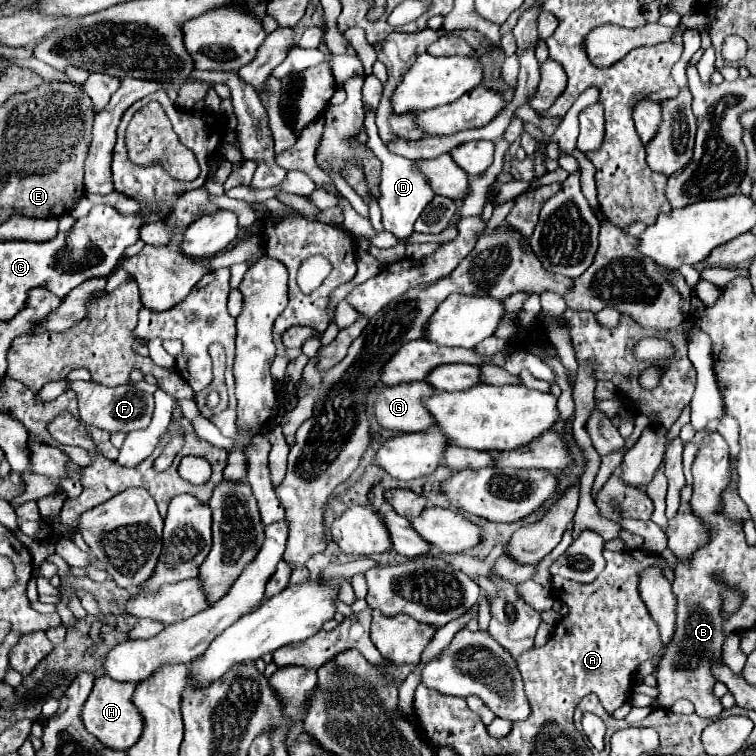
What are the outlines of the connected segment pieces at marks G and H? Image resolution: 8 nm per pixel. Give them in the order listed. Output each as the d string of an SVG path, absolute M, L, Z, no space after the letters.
M413 381L407 385L385 387L375 403L375 417L381 427L417 433L437 427L435 417L427 411L423 399L431 397L435 389L427 381Z
M97 677L89 699L83 705L83 723L91 735L95 735L103 745L111 749L129 751L143 733L143 717L133 705L133 693L139 683L115 681L111 677Z

